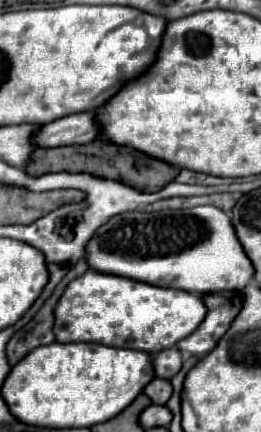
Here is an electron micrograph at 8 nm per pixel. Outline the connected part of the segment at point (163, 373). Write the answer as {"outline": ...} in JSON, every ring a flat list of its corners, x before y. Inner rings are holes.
{"outline":[[177,347,159,351,153,355,153,369,155,369,155,375,161,379,171,379,173,375,177,375,181,365,183,365,183,355]]}

